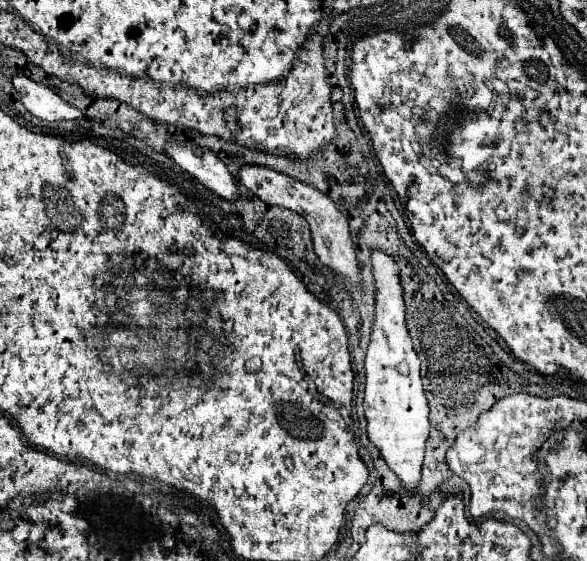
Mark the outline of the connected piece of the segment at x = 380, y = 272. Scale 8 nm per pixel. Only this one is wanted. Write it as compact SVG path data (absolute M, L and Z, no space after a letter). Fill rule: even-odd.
M372 248L372 274L376 284L376 308L370 344L364 356L364 412L368 420L368 436L380 448L388 466L400 476L404 488L414 490L420 482L420 466L430 432L428 402L420 378L420 360L406 328L406 304L398 266L386 252Z

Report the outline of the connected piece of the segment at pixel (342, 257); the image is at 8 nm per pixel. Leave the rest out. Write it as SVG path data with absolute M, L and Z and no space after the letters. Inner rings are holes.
M244 164L238 170L238 180L252 190L256 196L260 196L266 204L276 204L280 208L288 208L298 212L300 216L304 216L310 224L312 230L312 240L314 240L314 250L318 254L318 258L330 266L336 274L350 278L352 282L358 282L358 260L356 260L356 252L352 246L352 238L350 238L350 230L348 230L348 218L336 208L336 204L332 202L332 198L324 192L320 192L318 188L314 188L312 184L306 184L298 178L292 178L288 174L276 172L272 168L266 166L256 166L256 164Z

